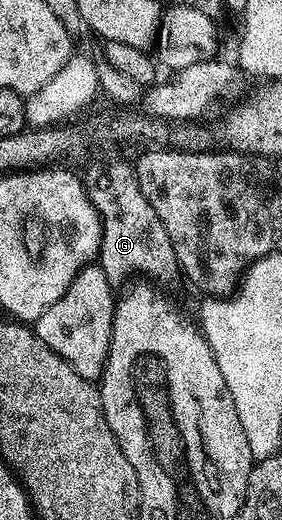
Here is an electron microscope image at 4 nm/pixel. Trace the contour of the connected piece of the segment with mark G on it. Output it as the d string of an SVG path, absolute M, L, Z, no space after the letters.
M111 159L108 163L95 163L88 169L87 175L82 176L82 180L89 201L97 209L103 226L97 265L105 273L105 277L109 277L111 284L126 284L132 277L146 277L157 281L180 274L169 233L165 233L165 225L161 225L161 217L157 217L153 205L145 201L145 193L141 193L137 173L130 162Z

